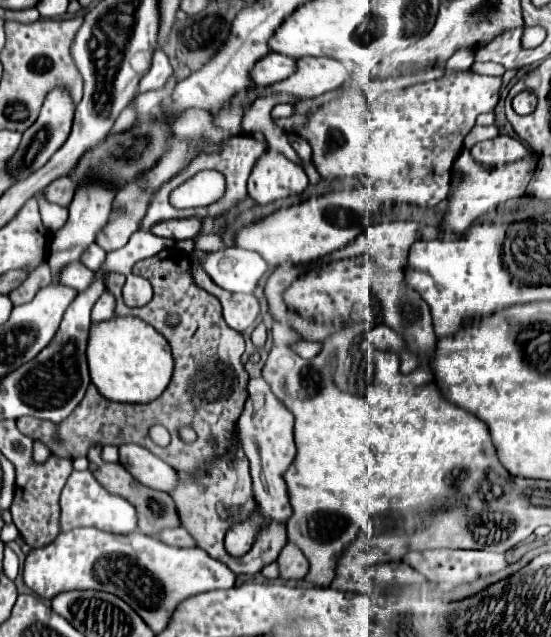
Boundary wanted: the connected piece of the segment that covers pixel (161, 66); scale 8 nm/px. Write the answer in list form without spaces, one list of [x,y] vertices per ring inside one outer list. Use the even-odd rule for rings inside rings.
[[[162,50],[154,52],[154,60],[152,60],[152,68],[150,72],[142,78],[138,92],[150,92],[150,90],[162,90],[168,82],[168,78],[172,76],[172,66],[170,60],[166,58],[166,54]]]

